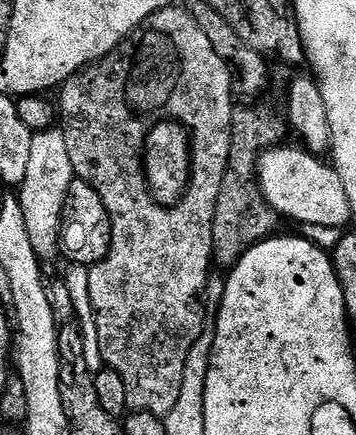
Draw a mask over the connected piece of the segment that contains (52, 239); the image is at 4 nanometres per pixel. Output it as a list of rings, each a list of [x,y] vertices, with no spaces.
[[[48,129],[32,134],[29,145],[29,165],[25,169],[25,181],[18,184],[17,198],[25,221],[29,245],[40,261],[60,258],[59,225],[65,193],[69,191],[67,167],[70,165],[69,149],[65,149],[62,130]]]

